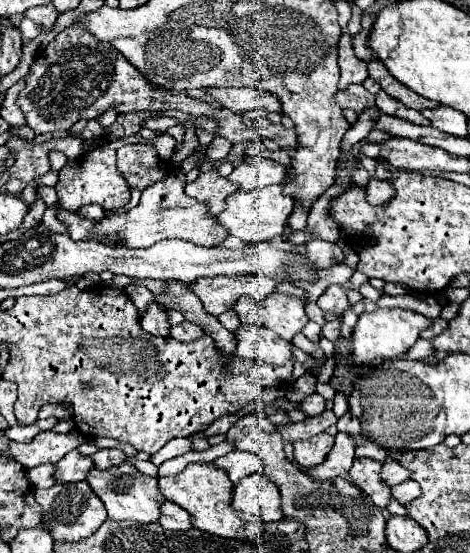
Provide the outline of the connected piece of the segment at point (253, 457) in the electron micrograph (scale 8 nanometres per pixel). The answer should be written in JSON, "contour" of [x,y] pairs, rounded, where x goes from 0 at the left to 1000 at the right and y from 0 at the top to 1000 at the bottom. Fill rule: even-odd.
{"contour":[[[496,814],[496,817],[462,828],[462,832],[457,832],[457,843],[474,846],[474,850],[483,854],[487,868],[491,868],[496,875],[504,875],[513,864],[551,854],[551,850],[555,850],[555,832],[551,832],[547,821]]]}

